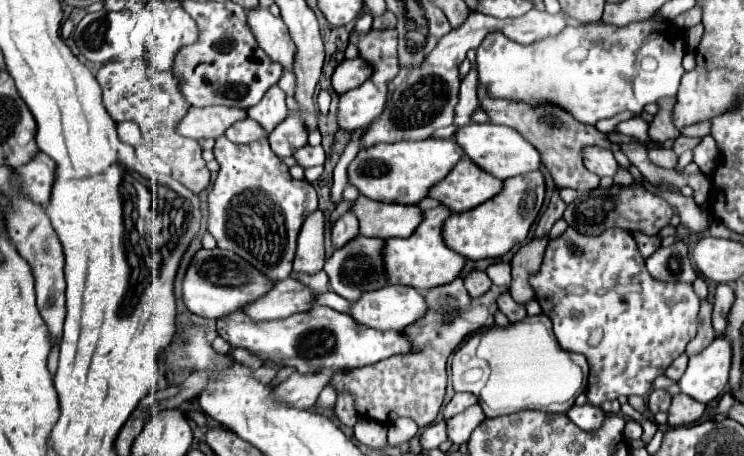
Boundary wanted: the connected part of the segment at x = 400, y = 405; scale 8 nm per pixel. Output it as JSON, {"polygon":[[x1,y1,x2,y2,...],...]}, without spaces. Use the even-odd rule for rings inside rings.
{"polygon":[[462,278,438,286,426,292,428,312,422,320,408,326,404,332,410,336,414,344,414,352,406,356,392,356,388,360,380,360,370,366,354,368,348,372,338,372,330,384,336,392,352,392,356,396,356,410,364,418,372,418,376,422,396,420,400,416,408,416,416,420,418,426,428,426,440,412,440,406,446,396,446,358,450,352,460,346,466,336,476,330,494,326,494,314,498,312,498,296,508,292,508,286,492,286,490,292,482,296,482,300,470,300]]}

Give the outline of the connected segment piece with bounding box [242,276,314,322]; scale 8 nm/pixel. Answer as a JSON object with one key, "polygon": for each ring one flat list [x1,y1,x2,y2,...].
{"polygon":[[290,276,282,282,276,282,268,294,246,304,242,310,252,322,266,322,310,310,312,298,312,292]]}

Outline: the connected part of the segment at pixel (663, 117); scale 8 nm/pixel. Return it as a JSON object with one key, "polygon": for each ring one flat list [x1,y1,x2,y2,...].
{"polygon":[[664,98,660,104,658,114,654,116,654,120,650,122,650,130,648,136,652,142,666,142,668,138,678,138,680,132,674,128,672,124,672,106,676,104,676,98]]}

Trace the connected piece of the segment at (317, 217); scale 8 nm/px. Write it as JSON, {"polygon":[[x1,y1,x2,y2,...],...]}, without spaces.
{"polygon":[[316,210,306,218,298,234,298,250,292,276,298,278,300,274,318,274,324,268,324,262,324,214]]}

